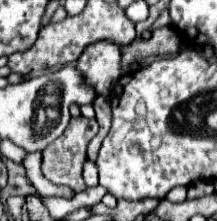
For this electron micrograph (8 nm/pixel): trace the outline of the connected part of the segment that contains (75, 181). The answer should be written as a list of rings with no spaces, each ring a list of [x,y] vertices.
[[[72,118],[60,138],[56,138],[42,156],[42,174],[58,186],[68,186],[74,192],[86,190],[82,166],[86,162],[86,146],[96,136],[98,122],[88,118]]]

